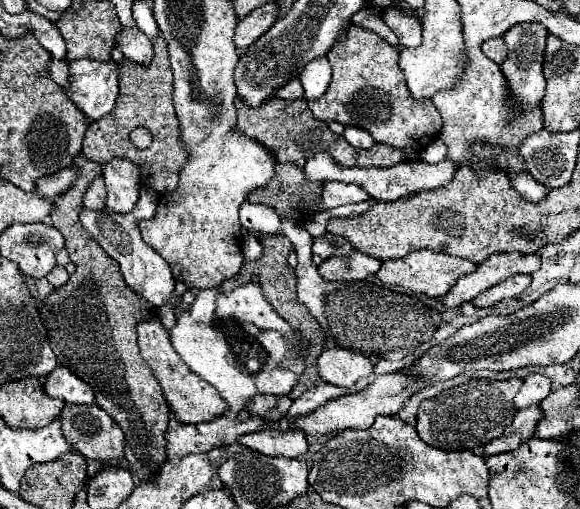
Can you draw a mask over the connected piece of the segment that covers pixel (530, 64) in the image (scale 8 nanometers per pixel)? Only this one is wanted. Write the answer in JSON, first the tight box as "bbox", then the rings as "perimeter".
{"bbox":[500,23,548,109],"perimeter":[[[518,23],[518,25],[510,27],[502,35],[502,39],[506,41],[506,47],[508,47],[508,59],[506,59],[506,63],[500,65],[502,73],[506,75],[508,85],[510,85],[510,93],[516,97],[516,101],[524,109],[530,109],[530,107],[538,105],[544,97],[546,79],[542,73],[542,57],[544,57],[548,31],[542,23]]]}

